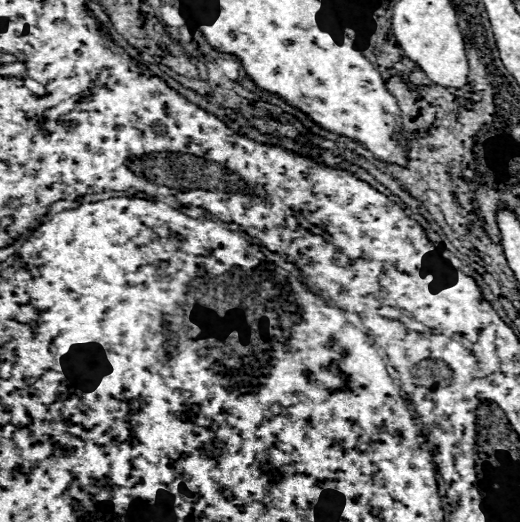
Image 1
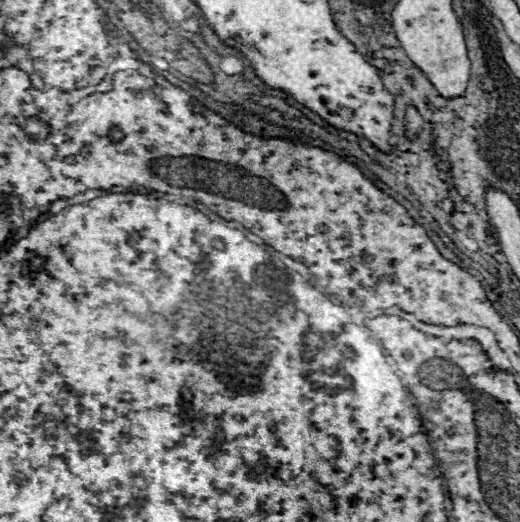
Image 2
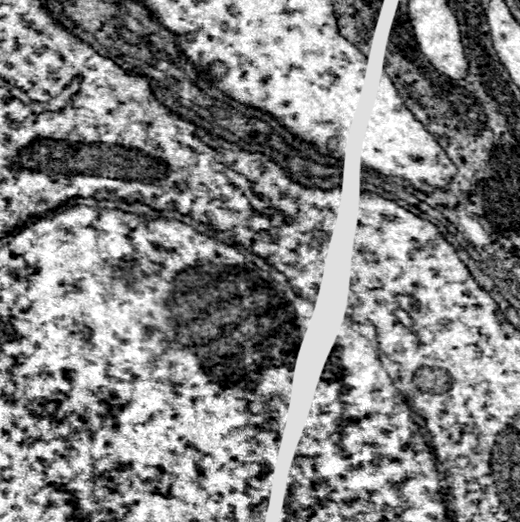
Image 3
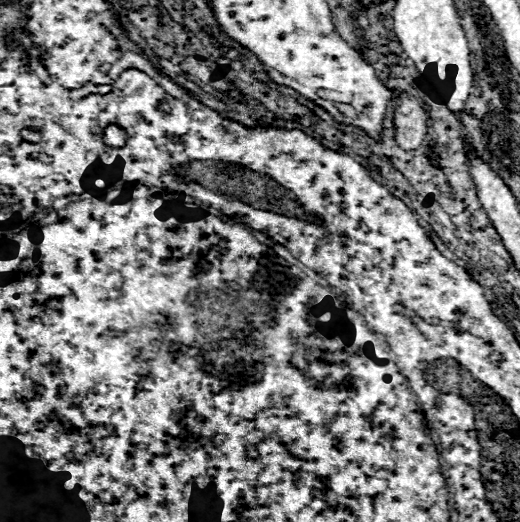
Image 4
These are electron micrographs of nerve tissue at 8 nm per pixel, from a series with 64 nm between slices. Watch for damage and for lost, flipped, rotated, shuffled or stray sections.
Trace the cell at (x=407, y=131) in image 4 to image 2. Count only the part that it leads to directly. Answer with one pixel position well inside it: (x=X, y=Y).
(x=415, y=122)

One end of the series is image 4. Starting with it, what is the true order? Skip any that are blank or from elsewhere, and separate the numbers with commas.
4, 2, 1, 3

